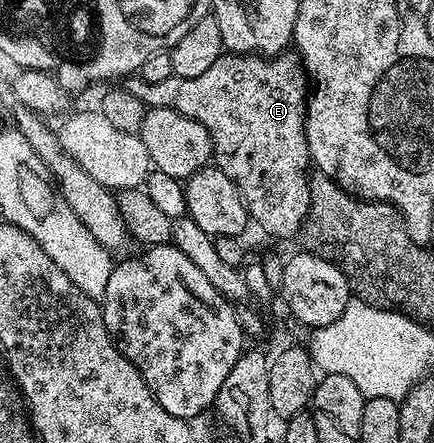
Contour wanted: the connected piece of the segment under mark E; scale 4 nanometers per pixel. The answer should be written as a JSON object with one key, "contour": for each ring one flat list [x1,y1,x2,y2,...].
{"contour":[[284,51,277,57,260,57,246,53,224,52,202,75,185,79,172,75,162,83,147,85,142,77,126,78,125,88,153,109,175,109,189,119,197,119,211,136,214,168,225,171,241,191,250,220,275,237,291,237,303,228,311,206,309,158,305,135,305,114,309,100,309,78,302,60,294,52]]}

